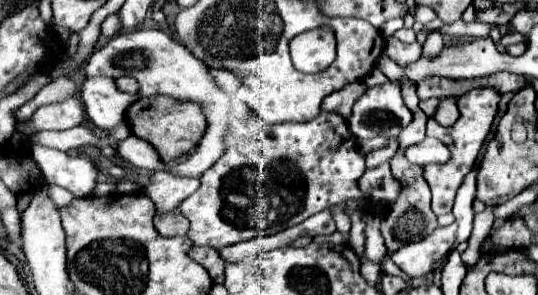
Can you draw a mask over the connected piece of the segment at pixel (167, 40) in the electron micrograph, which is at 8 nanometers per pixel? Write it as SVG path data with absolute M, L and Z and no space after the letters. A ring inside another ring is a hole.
M134 30L134 32L122 32L110 38L110 42L92 52L88 64L84 64L84 76L86 78L96 78L96 76L106 76L106 78L120 78L120 76L132 76L140 84L140 94L146 96L158 96L166 94L176 100L192 100L200 102L204 108L207 119L207 130L196 148L196 152L178 162L170 164L166 170L178 176L190 176L198 178L202 172L206 172L220 156L224 150L224 136L230 132L230 124L236 120L244 120L250 112L254 112L240 94L240 86L232 92L222 92L214 80L208 74L208 68L202 60L194 58L182 44L178 44L174 38L160 30Z

